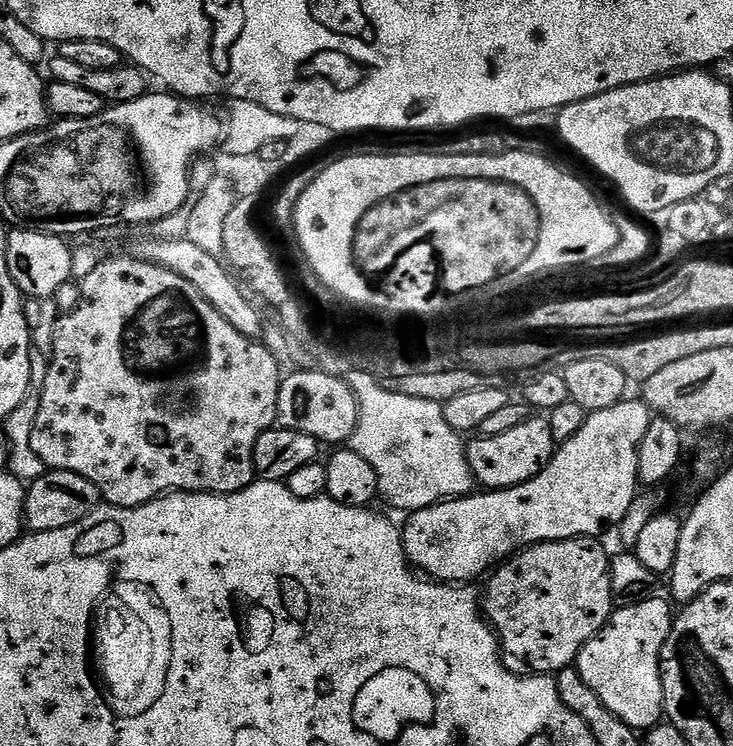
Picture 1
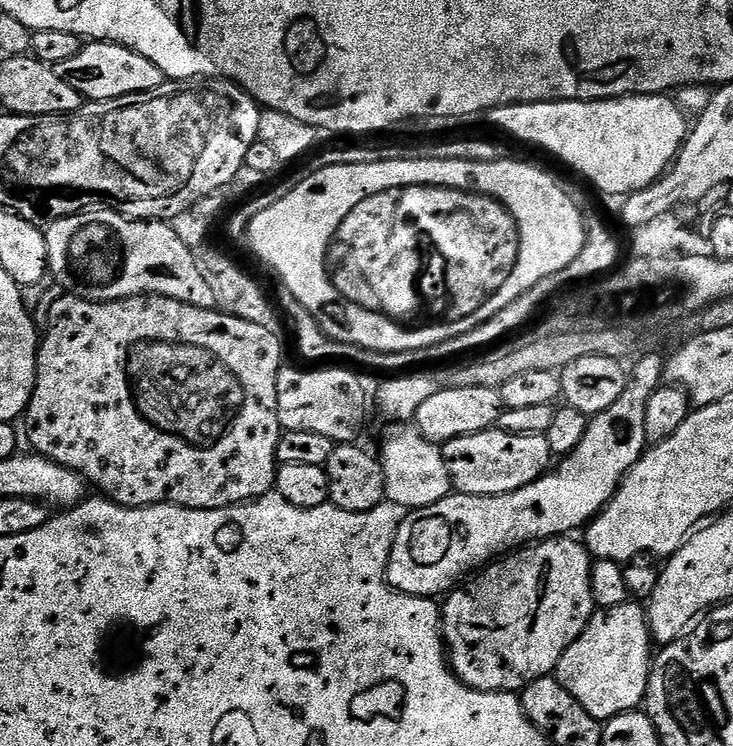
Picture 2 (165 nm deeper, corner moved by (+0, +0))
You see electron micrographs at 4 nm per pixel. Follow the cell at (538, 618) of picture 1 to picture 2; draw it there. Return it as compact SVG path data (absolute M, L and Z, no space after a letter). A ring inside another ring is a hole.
M565 534L550 540L541 540L531 546L525 546L513 551L511 554L505 554L491 561L479 574L473 575L467 582L461 583L459 586L453 588L451 592L447 593L446 599L442 604L442 635L445 645L447 645L446 651L450 667L456 673L458 679L466 686L477 688L483 692L519 693L530 682L534 682L543 676L551 676L555 673L562 654L566 654L566 650L580 637L582 630L586 630L586 626L590 622L594 611L592 591L590 590L593 557L581 541L579 544L578 541L572 539L576 538Z

